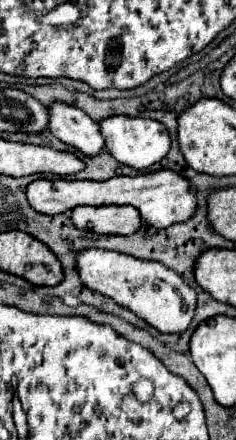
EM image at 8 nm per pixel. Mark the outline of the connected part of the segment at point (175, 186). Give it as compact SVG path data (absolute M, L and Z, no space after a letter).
M157 170L139 176L115 176L105 182L89 180L35 180L27 188L29 204L43 214L61 214L75 206L107 206L107 204L129 204L141 212L141 218L155 228L167 228L179 222L187 222L197 210L197 198L193 184L173 170Z

